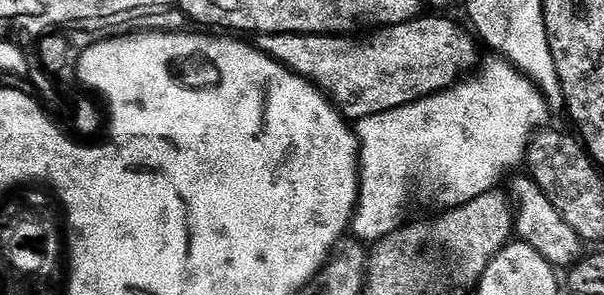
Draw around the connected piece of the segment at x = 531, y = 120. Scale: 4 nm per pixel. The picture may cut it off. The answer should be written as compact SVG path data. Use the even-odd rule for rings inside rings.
M506 61L495 62L499 63L485 64L472 79L464 78L444 91L354 124L359 141L359 202L350 225L354 238L374 245L392 235L404 226L411 199L415 203L436 203L439 209L460 207L473 197L481 197L481 193L496 190L503 174L524 162L533 136L549 116L547 100L518 67Z

